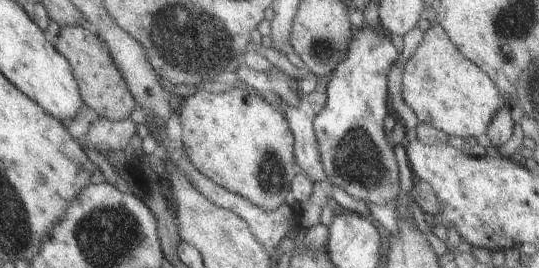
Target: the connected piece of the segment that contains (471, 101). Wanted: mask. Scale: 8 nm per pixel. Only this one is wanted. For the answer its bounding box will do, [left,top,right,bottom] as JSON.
[402,23,505,138]

